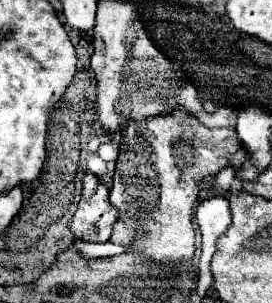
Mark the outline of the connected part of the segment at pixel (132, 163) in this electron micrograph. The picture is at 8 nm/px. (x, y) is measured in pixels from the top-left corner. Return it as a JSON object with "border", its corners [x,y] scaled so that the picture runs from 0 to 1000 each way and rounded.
{"border":[[[643,353],[607,380],[452,406],[408,617],[408,670],[438,690],[438,729],[408,795],[467,795],[511,743],[540,743],[540,782],[489,809],[482,828],[540,835],[570,861],[702,868],[717,848],[702,710],[732,597],[746,578],[805,571],[842,531],[864,564],[893,538],[893,492],[879,459],[864,459],[864,426],[768,426],[673,353]]]}

